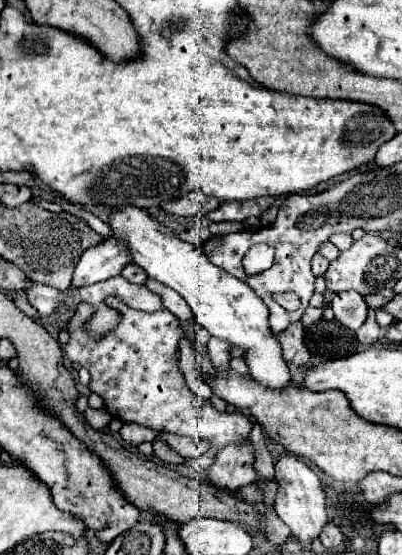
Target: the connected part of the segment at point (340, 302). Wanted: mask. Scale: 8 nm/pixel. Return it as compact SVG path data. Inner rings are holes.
M355 291L337 293L331 301L331 309L335 313L335 319L353 331L357 331L359 325L363 325L365 317L367 317L365 299Z

